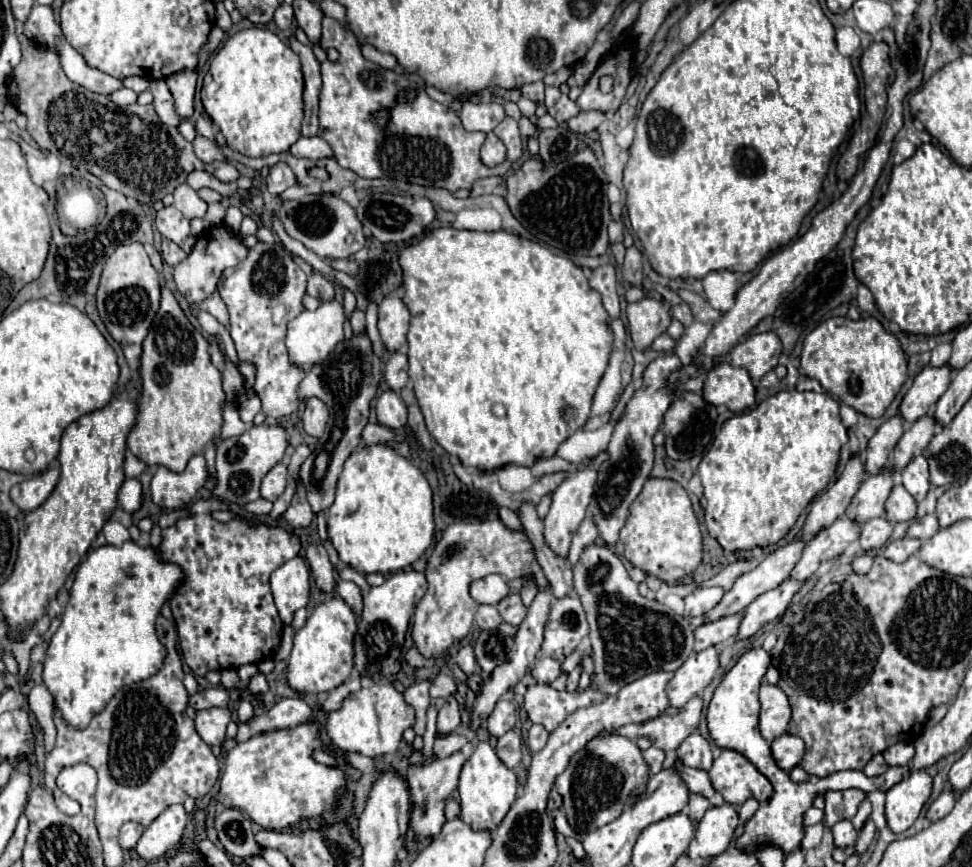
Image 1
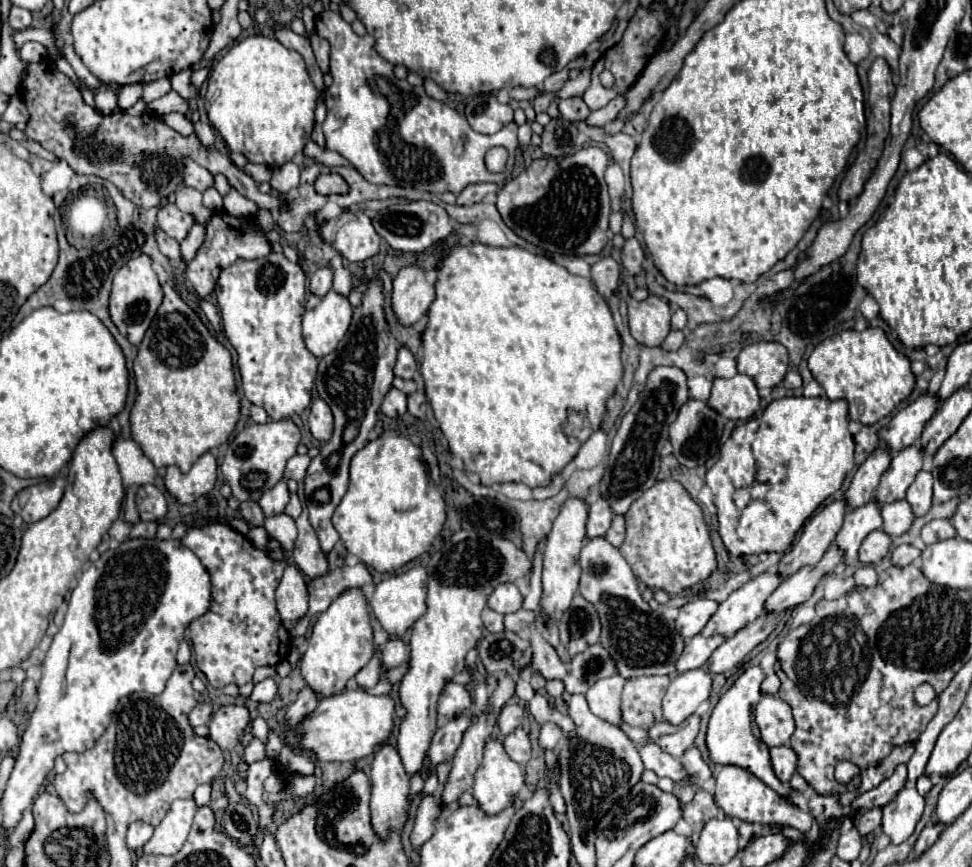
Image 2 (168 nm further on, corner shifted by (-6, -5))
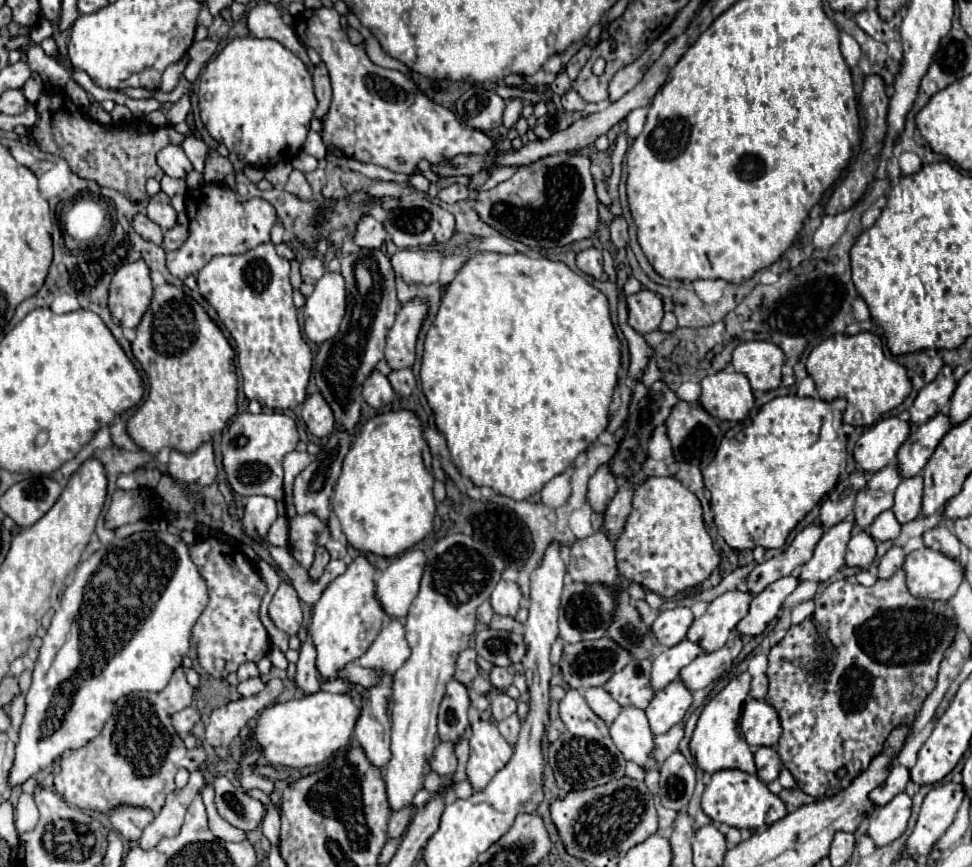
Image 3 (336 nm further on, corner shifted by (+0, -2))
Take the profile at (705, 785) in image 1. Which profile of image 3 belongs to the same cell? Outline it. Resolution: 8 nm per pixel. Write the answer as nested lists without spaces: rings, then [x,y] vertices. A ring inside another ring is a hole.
[[[623,706],[621,714],[613,720],[609,734],[625,760],[631,760],[643,768],[657,768],[657,762],[651,756],[653,734],[641,708]]]

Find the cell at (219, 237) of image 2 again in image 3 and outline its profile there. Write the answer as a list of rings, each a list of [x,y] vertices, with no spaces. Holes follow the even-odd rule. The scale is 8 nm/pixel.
[[[201,184],[185,196],[189,216],[189,238],[173,252],[167,252],[167,268],[173,276],[185,280],[189,274],[197,274],[217,254],[245,254],[257,244],[269,242],[271,228],[277,220],[275,208],[261,198],[251,202],[237,202],[231,188],[225,184]]]

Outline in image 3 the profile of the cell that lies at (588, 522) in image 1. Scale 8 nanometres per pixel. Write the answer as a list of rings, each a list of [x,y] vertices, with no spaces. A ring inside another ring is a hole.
[[[603,464],[589,480],[589,492],[587,492],[587,502],[591,510],[595,512],[605,512],[609,500],[617,492],[617,478],[613,476],[609,464]]]

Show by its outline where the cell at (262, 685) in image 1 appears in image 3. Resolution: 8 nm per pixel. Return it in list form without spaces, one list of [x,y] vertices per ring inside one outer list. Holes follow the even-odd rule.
[[[247,678],[247,680],[243,680],[243,682],[237,684],[237,692],[241,696],[253,696],[253,694],[261,692],[261,688],[265,688],[265,684],[263,684],[261,678]]]

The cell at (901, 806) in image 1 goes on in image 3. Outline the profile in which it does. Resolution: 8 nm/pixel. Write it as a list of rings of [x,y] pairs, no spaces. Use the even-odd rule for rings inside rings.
[[[901,792],[889,804],[875,806],[875,810],[869,816],[871,828],[867,828],[867,836],[871,836],[877,848],[881,848],[897,840],[905,832],[909,816],[911,816],[911,798],[905,792]]]

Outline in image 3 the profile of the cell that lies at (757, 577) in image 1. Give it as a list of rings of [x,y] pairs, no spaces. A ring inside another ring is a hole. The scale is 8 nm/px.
[[[725,592],[723,596],[715,598],[707,612],[693,620],[689,632],[687,632],[687,640],[699,644],[703,648],[705,654],[719,650],[729,636],[733,634],[735,624],[741,620],[741,616],[745,616],[745,612],[749,610],[749,602],[751,602],[751,594],[749,592]]]

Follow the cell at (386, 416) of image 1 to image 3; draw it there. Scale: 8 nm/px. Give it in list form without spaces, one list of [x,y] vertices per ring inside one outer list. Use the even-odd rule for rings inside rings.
[[[373,370],[369,378],[363,382],[363,400],[373,408],[381,408],[383,404],[389,404],[393,396],[395,394],[387,376],[383,376],[379,370]]]

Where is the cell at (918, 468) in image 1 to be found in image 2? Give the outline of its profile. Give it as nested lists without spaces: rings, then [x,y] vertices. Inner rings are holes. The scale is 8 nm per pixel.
[[[919,471],[915,481],[909,485],[905,499],[911,503],[915,517],[925,515],[931,509],[933,499],[933,475],[929,471]]]

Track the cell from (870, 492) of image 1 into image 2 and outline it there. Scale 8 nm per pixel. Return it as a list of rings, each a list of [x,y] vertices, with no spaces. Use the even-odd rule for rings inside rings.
[[[869,501],[863,507],[847,511],[843,527],[835,539],[835,543],[845,551],[845,563],[849,563],[857,555],[863,539],[879,527],[883,527],[883,517],[881,505],[877,501]]]

